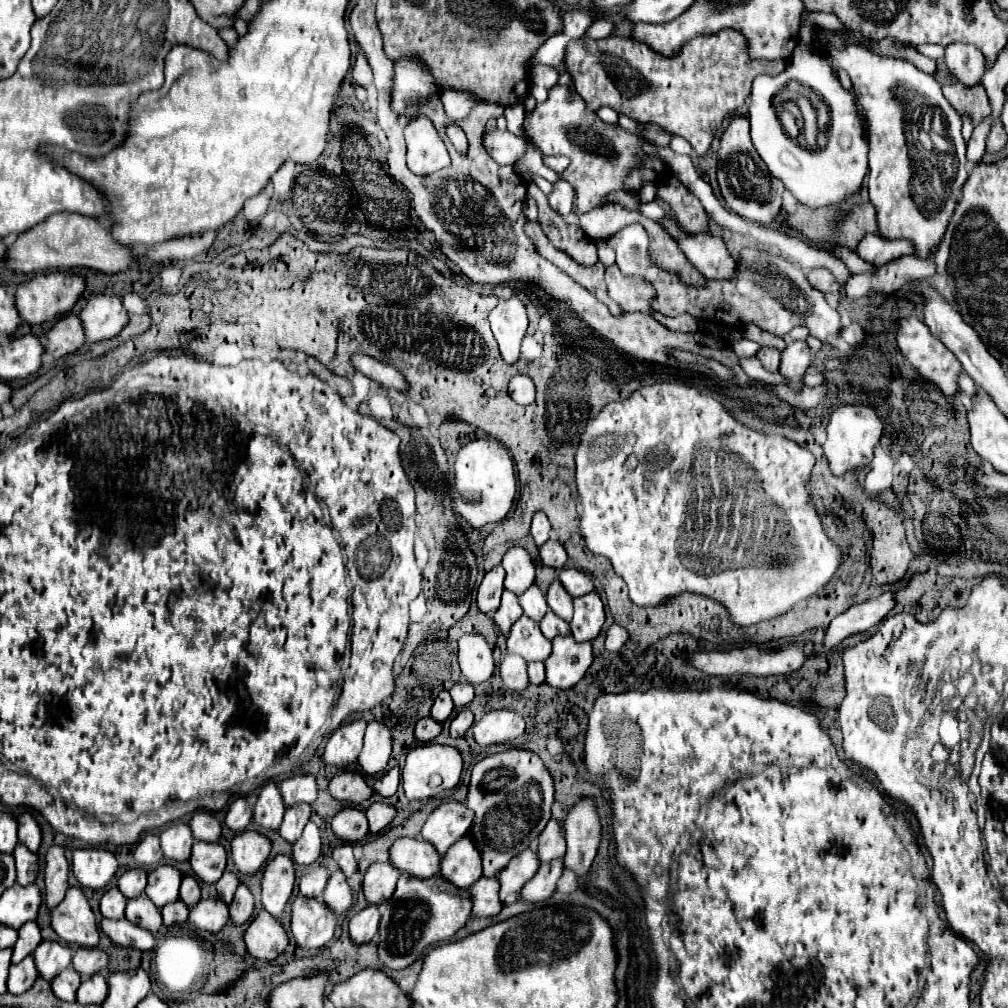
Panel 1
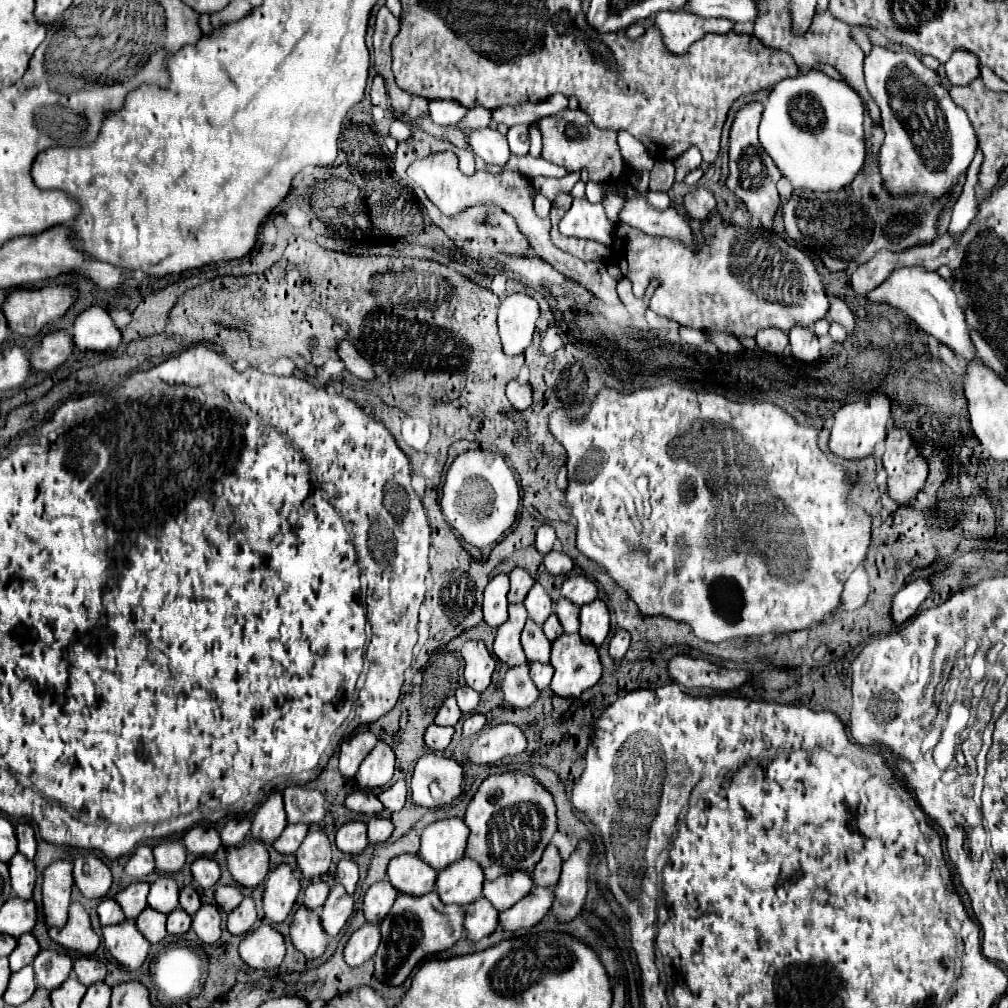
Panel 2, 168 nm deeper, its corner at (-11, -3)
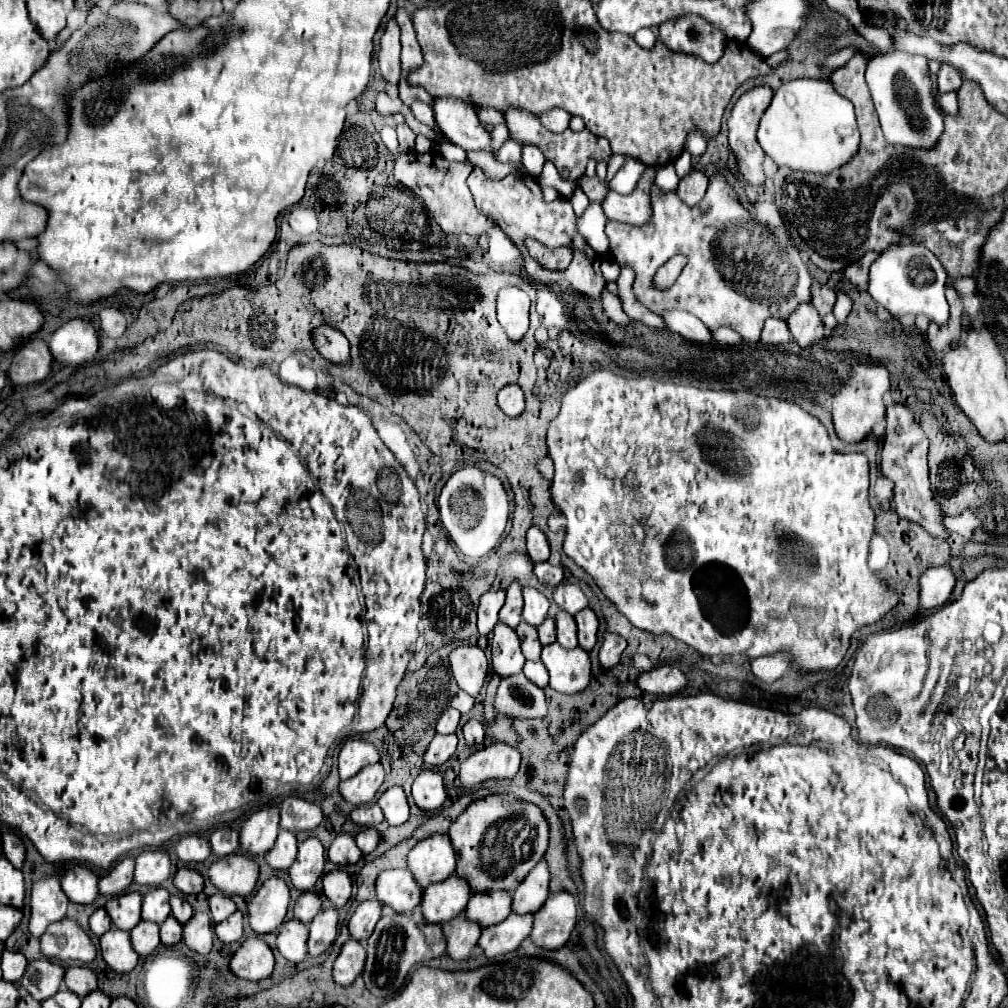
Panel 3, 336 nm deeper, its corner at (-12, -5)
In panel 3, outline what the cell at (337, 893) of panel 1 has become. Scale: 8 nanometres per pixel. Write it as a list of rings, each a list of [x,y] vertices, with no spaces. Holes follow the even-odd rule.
[[[327,908],[321,914],[317,914],[317,918],[313,918],[313,922],[309,924],[309,938],[307,938],[309,956],[319,956],[331,946],[331,942],[337,936],[337,920],[339,918],[335,908]]]

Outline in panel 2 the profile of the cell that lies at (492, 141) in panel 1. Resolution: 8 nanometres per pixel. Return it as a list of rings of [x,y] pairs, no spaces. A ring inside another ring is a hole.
[[[484,128],[470,134],[470,144],[474,152],[486,162],[496,166],[506,166],[506,162],[512,156],[512,150],[506,142],[506,136],[502,136],[496,128]]]

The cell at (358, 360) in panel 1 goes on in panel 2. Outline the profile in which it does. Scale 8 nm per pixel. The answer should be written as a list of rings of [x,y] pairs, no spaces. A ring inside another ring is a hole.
[[[342,342],[338,346],[338,352],[340,352],[340,358],[346,364],[346,370],[350,370],[354,376],[358,376],[362,380],[376,380],[378,378],[372,364],[368,360],[364,360],[350,342]]]

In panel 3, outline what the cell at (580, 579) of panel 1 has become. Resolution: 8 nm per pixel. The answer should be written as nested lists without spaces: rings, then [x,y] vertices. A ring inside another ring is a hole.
[[[559,584],[553,592],[553,602],[559,608],[563,608],[565,612],[569,612],[571,616],[577,614],[579,610],[587,608],[587,598],[581,592],[581,588],[575,584]]]

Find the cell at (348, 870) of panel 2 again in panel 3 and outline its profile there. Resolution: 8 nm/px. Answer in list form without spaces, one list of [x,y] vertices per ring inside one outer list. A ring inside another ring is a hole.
[[[333,870],[323,876],[323,894],[335,908],[341,908],[351,894],[351,878],[345,870]]]

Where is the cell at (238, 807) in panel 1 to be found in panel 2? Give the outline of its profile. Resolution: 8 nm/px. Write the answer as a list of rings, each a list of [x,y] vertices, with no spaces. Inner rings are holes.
[[[232,818],[226,822],[226,826],[220,830],[220,838],[224,846],[238,846],[242,844],[252,828],[250,818]]]

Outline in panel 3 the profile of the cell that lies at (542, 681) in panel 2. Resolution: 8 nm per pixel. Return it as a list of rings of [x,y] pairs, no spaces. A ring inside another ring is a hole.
[[[525,662],[523,674],[525,674],[533,684],[537,684],[537,686],[541,686],[541,688],[545,688],[547,682],[549,682],[549,674],[547,674],[547,670],[545,670],[545,666],[543,666],[541,662]]]

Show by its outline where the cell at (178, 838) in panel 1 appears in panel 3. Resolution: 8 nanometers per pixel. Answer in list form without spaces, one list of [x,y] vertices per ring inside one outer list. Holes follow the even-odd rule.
[[[145,850],[135,858],[133,882],[139,886],[159,886],[171,874],[171,860],[165,852]]]

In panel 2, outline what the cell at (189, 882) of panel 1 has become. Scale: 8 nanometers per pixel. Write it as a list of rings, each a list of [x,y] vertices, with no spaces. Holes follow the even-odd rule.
[[[184,886],[180,890],[180,908],[184,908],[190,916],[200,908],[200,894],[192,886]]]

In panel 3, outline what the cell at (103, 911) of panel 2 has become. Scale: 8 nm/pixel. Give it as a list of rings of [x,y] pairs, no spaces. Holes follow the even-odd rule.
[[[97,908],[93,912],[93,916],[89,918],[89,928],[91,928],[91,932],[95,936],[103,936],[111,928],[111,922],[109,922],[109,918],[105,914],[105,908]]]

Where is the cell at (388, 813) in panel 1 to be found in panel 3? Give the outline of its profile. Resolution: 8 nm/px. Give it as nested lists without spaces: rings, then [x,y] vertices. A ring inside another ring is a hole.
[[[361,828],[357,834],[355,834],[355,842],[357,842],[357,848],[363,852],[363,854],[369,854],[377,848],[379,844],[379,834],[375,832],[375,828]]]

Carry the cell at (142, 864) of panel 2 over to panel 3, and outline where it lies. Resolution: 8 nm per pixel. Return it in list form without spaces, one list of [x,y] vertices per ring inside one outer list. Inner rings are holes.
[[[123,858],[119,860],[107,876],[103,876],[97,884],[99,894],[103,896],[119,896],[125,892],[133,882],[133,858]]]

